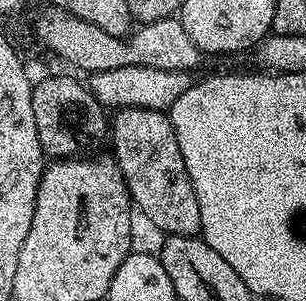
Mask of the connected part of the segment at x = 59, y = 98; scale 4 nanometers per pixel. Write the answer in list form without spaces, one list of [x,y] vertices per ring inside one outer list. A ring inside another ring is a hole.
[[[45,77],[33,87],[33,106],[35,107],[35,131],[39,131],[39,143],[43,151],[53,159],[80,159],[92,154],[93,149],[107,137],[107,110],[98,103],[95,95],[84,84],[73,77]]]

